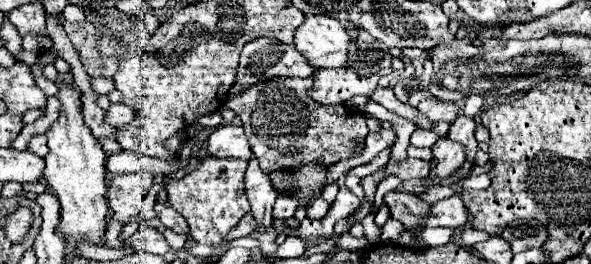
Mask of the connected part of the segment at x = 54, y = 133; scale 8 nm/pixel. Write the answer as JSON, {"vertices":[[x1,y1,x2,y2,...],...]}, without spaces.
{"vertices":[[60,83,56,97,60,99,60,117,46,129,50,151,44,159,46,161,44,179,62,205,58,233,62,233,68,241,78,241,82,235,86,235,90,243,100,245,100,237,106,231,106,217,108,217,108,203,104,195,106,153,98,143,98,139,92,137,90,127,84,123,82,101,80,101,82,93,68,83]]}

